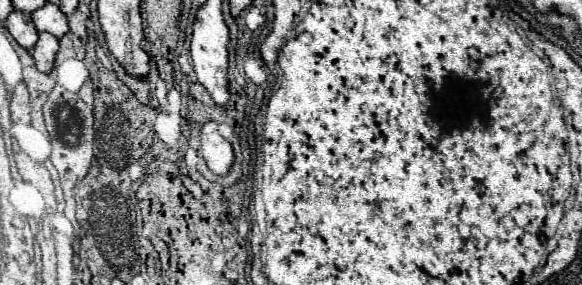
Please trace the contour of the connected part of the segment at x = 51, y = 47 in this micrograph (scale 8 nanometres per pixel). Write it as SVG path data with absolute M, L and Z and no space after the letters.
M41 32L35 48L31 50L33 60L35 60L35 66L37 66L39 72L49 74L53 70L53 62L55 62L57 50L59 50L59 38L55 38L53 34Z

